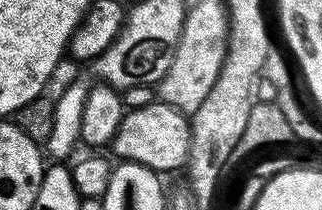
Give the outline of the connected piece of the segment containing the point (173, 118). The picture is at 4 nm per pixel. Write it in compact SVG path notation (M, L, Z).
M157 100L137 110L128 110L120 133L110 147L117 159L137 162L146 168L167 176L171 170L183 171L188 165L190 144L192 143L192 123L189 115L176 110L170 104Z

